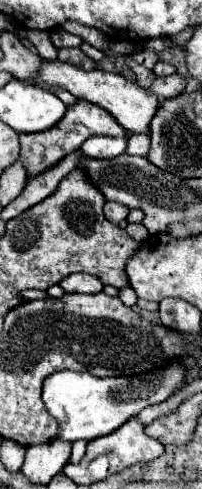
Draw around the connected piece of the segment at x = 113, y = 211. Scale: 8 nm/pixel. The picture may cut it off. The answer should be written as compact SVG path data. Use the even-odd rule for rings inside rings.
M105 202L103 212L105 212L105 218L107 218L107 220L111 220L113 224L117 224L119 220L125 220L125 218L127 218L127 214L129 214L127 206L121 206L119 202Z

